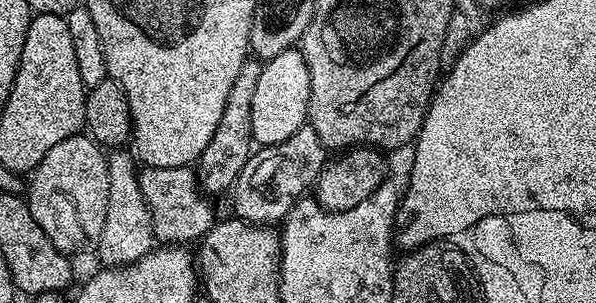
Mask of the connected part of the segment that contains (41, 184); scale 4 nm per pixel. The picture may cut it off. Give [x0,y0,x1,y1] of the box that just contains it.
[27,134,107,254]

